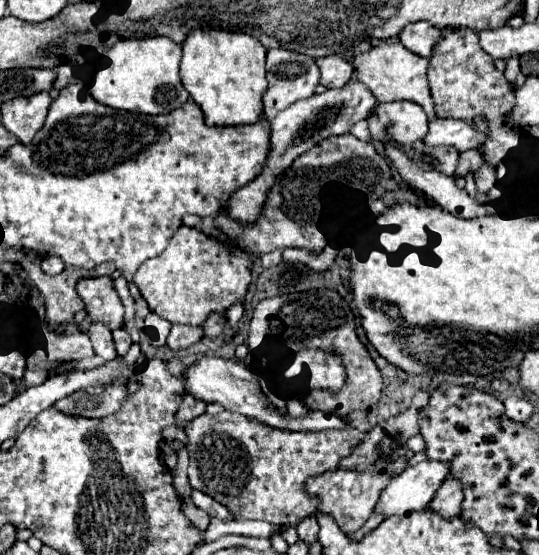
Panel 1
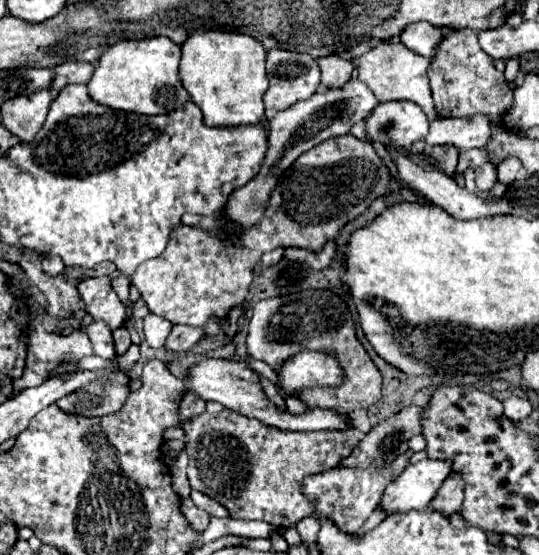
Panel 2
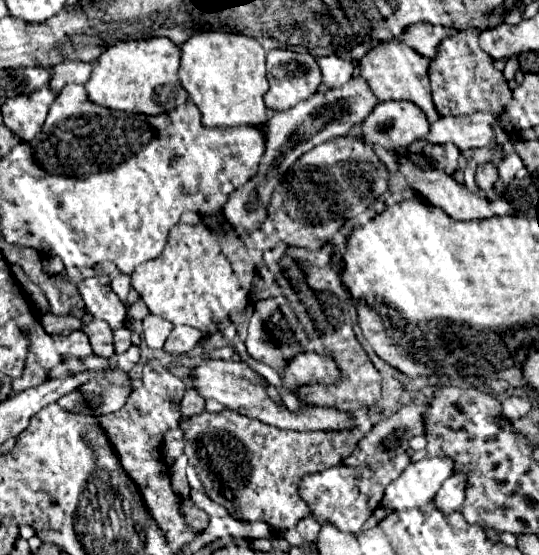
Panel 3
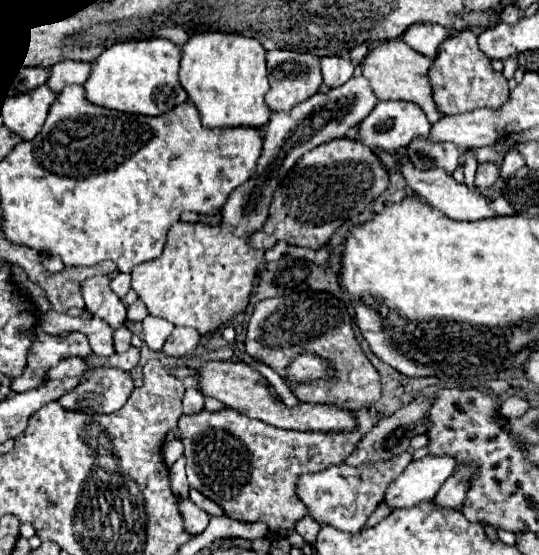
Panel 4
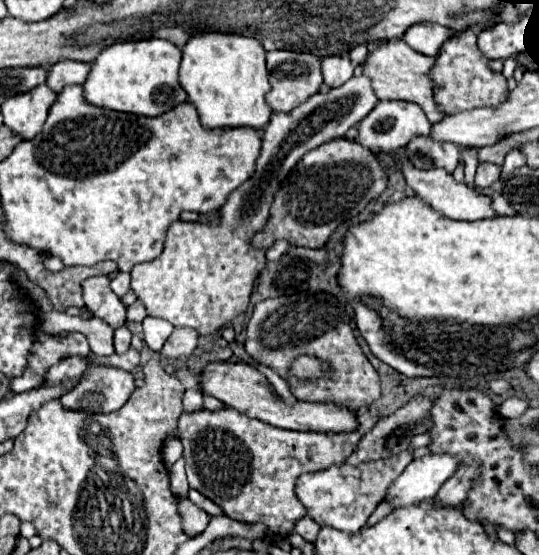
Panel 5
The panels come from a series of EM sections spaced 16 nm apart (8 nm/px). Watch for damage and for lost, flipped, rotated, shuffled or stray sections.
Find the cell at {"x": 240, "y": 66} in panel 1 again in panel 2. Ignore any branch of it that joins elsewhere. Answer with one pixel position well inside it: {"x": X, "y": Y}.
{"x": 225, "y": 72}

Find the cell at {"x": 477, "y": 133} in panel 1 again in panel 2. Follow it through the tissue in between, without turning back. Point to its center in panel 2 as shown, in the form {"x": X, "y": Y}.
{"x": 463, "y": 134}

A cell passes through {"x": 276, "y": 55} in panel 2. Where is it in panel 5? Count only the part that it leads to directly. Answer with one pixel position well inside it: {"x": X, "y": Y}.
{"x": 294, "y": 77}

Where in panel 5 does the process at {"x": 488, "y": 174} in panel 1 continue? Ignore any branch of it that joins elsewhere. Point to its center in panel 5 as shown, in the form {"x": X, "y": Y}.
{"x": 487, "y": 174}

